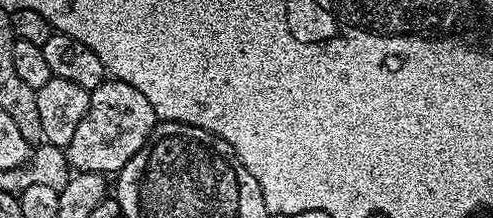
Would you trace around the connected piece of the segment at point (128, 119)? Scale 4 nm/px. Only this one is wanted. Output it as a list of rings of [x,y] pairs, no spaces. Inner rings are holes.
[[[100,82],[90,93],[87,116],[83,116],[79,128],[75,128],[71,144],[64,147],[66,160],[74,171],[82,174],[116,175],[125,167],[127,160],[131,160],[131,156],[143,148],[158,121],[143,92],[131,88],[131,84],[126,82]]]

